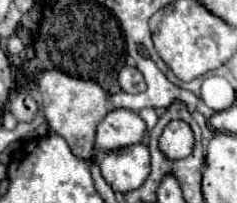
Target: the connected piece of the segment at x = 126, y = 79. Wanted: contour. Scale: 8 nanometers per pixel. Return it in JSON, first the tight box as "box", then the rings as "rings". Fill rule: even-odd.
{"box":[117,66,147,94],"rings":[[[123,66],[117,82],[119,82],[121,90],[131,92],[131,94],[139,94],[139,92],[143,92],[143,88],[147,88],[145,80],[143,80],[143,74],[133,66]]]}

